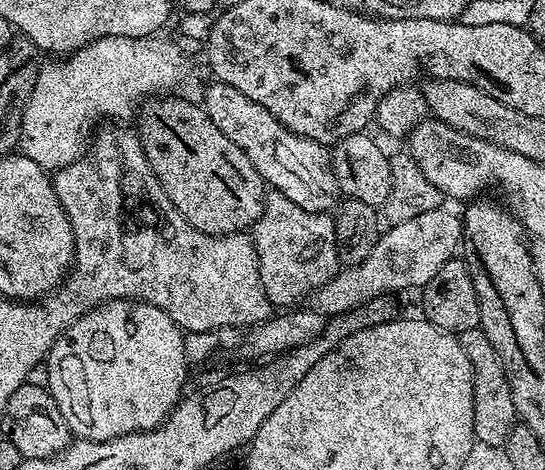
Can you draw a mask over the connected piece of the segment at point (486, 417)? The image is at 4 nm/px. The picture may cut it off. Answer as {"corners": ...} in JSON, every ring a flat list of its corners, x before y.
{"corners":[[480,327,458,333,461,350,469,358,473,370,473,430,476,441,485,446,502,449,507,443,513,426,517,423,513,394,507,381,506,370,503,368,501,357,489,342]]}

